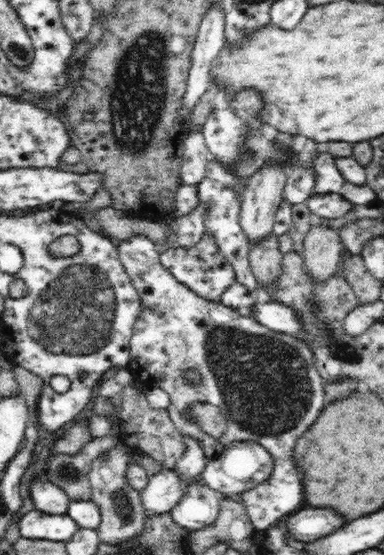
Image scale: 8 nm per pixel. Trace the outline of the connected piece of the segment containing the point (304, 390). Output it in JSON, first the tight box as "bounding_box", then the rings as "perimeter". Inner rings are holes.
{"bounding_box":[118,235,327,531],"perimeter":[[[135,235],[118,247],[121,263],[131,278],[137,293],[141,296],[142,313],[133,325],[131,337],[131,361],[128,369],[133,381],[138,382],[145,390],[158,388],[169,396],[166,411],[175,429],[184,437],[194,439],[208,459],[215,459],[225,446],[233,442],[250,441],[261,444],[273,456],[273,475],[249,491],[241,493],[252,524],[257,530],[266,531],[275,521],[289,515],[289,511],[299,507],[304,488],[296,463],[293,463],[293,447],[317,421],[321,411],[327,405],[324,379],[315,367],[313,350],[301,337],[279,333],[263,324],[245,317],[237,310],[223,305],[221,301],[205,299],[185,284],[177,281],[171,272],[160,262],[160,251],[147,237]],[[189,369],[197,370],[201,380],[197,384],[188,383],[183,377]],[[205,402],[219,407],[225,419],[229,421],[229,441],[216,441],[203,433],[194,423],[189,423],[180,413],[193,403]]]}

